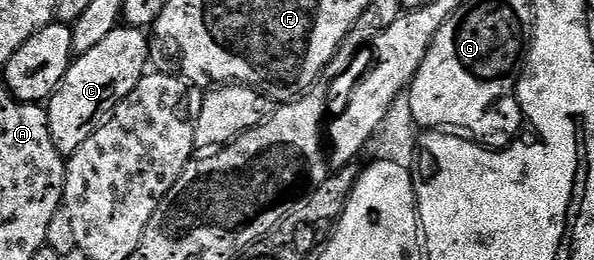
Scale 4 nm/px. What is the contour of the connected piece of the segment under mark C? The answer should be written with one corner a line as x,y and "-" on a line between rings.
117,27
106,35
106,39
102,39
102,43
98,43
98,47
79,54
73,60
62,83
46,102
50,139
54,139
54,147
58,147
64,158
78,151
78,147
82,147
82,143
86,143
86,139
98,131
98,127
112,118
118,103
122,103
122,99
126,99
126,95
138,87
150,69
148,49
150,53
150,37
145,30

